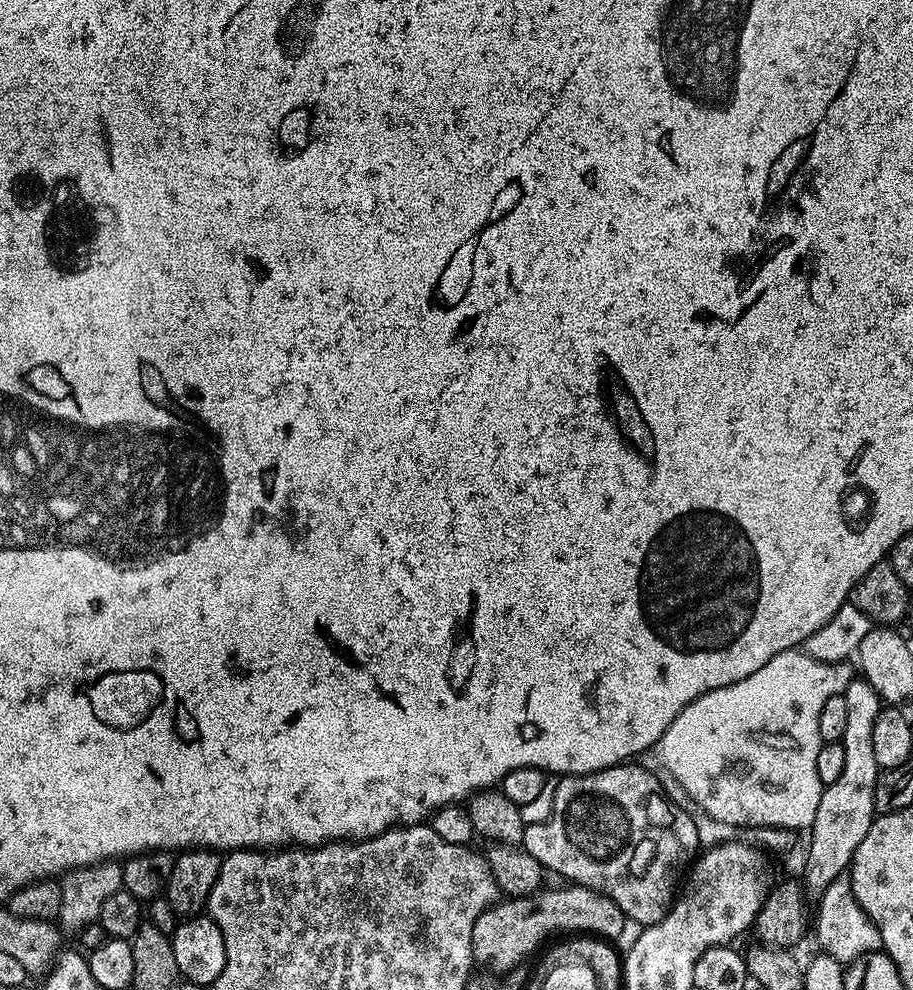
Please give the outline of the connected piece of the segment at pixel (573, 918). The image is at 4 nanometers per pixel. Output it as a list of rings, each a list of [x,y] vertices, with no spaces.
[[[563,886],[545,887],[530,896],[514,896],[501,899],[487,908],[474,922],[472,955],[485,964],[485,969],[496,974],[521,967],[524,959],[547,938],[551,932],[564,934],[591,934],[596,938],[615,938],[622,931],[624,911],[609,896],[592,888]]]

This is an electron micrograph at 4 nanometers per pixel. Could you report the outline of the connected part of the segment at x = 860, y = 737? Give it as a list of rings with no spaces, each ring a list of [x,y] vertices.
[[[863,678],[851,680],[842,695],[846,698],[846,734],[842,741],[846,759],[842,762],[842,775],[825,787],[822,802],[818,802],[818,814],[814,814],[810,829],[808,857],[804,860],[802,883],[805,893],[812,898],[819,898],[832,882],[849,871],[854,854],[877,815],[874,786],[882,770],[874,758],[874,722],[882,701],[874,686]]]

